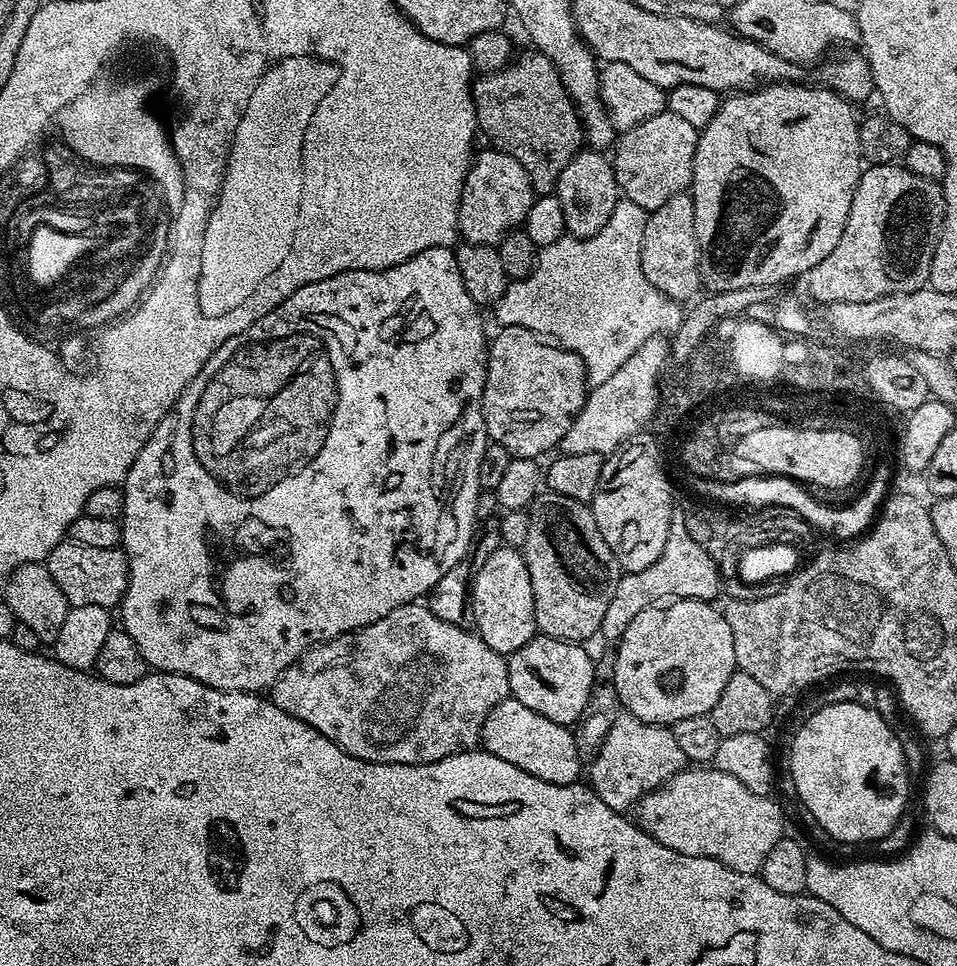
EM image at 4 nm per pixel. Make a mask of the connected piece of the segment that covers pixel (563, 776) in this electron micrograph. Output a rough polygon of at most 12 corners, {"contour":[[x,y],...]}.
{"contour":[[511,698],[483,751],[551,784],[575,784],[573,729]]}

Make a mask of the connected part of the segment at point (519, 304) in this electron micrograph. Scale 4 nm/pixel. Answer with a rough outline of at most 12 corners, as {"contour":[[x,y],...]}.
{"contour":[[621,198],[539,249],[494,305],[577,352],[593,385],[681,305],[642,274],[648,213]]}

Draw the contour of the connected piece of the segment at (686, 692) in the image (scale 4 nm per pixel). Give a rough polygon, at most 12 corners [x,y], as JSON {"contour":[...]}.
{"contour":[[706,600],[642,610],[615,645],[623,711],[711,713],[737,671]]}

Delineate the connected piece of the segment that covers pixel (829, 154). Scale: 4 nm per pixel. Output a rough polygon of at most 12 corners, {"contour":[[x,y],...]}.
{"contour":[[831,88],[721,99],[690,195],[709,293],[842,238],[858,116]]}

